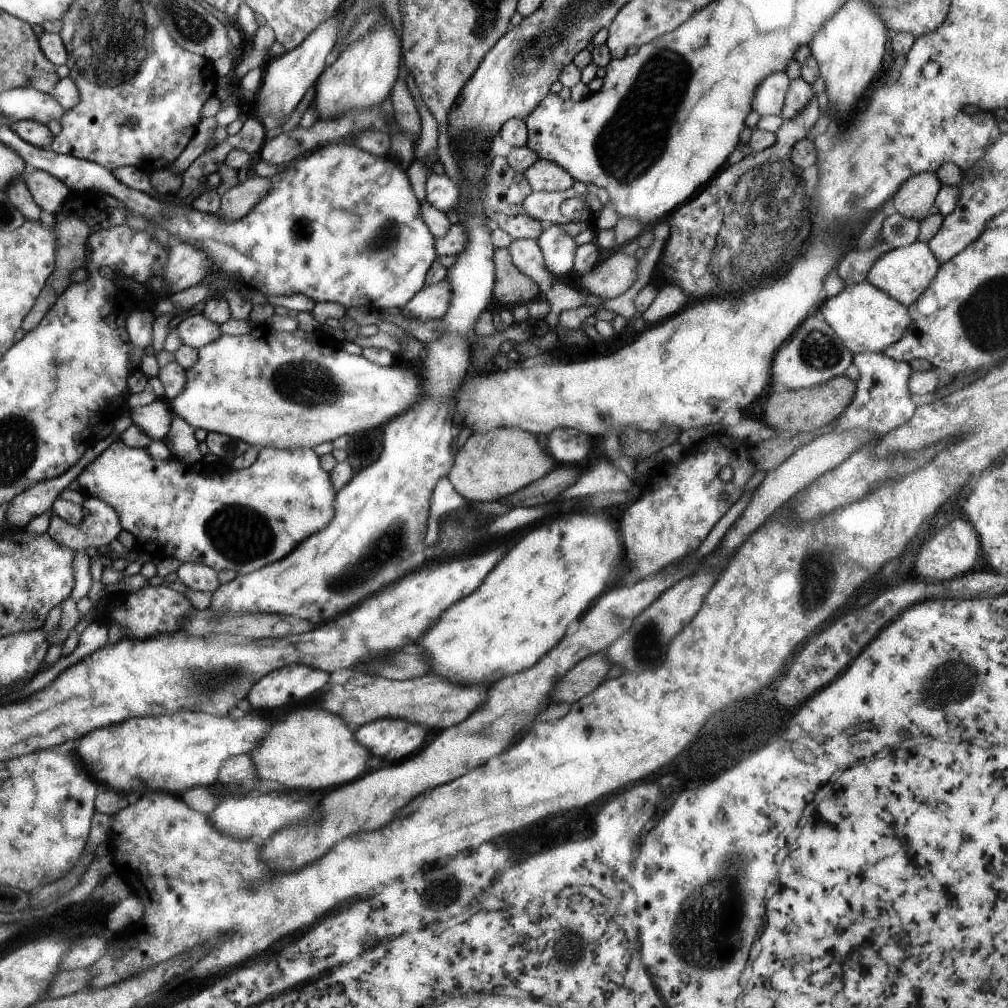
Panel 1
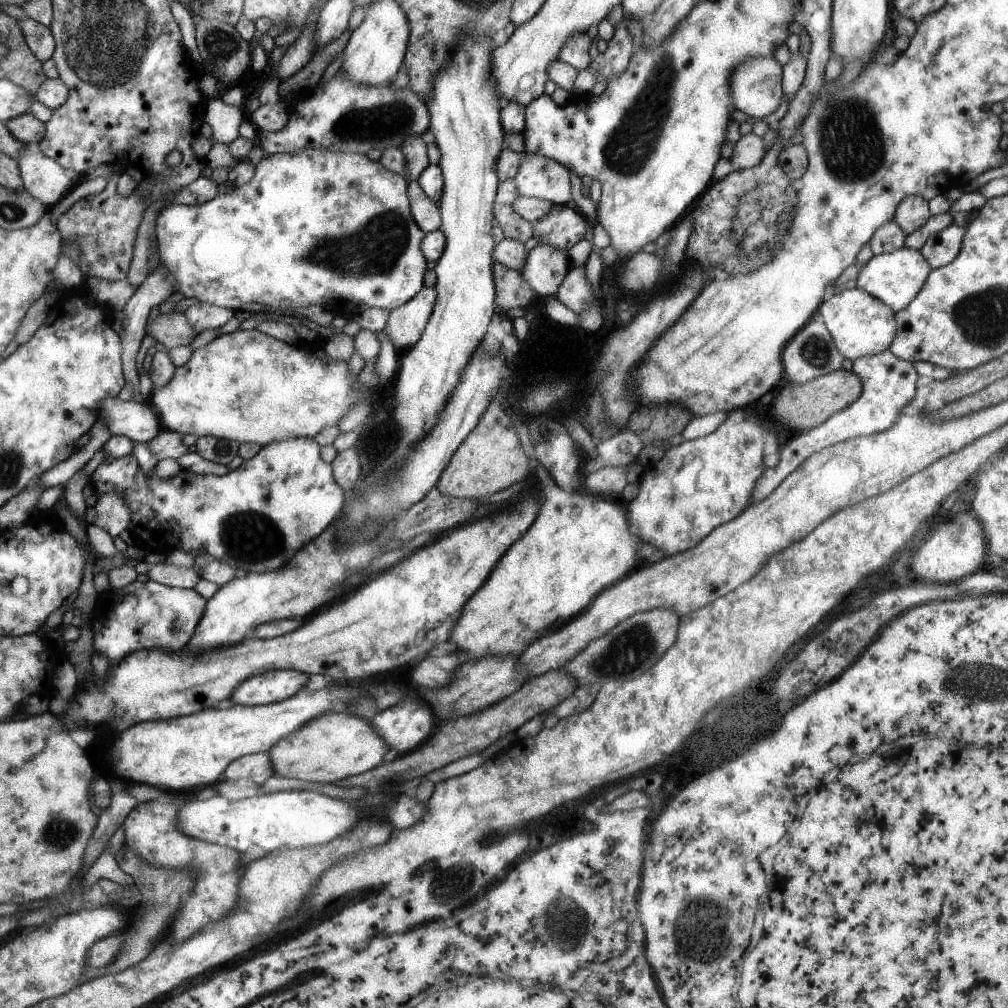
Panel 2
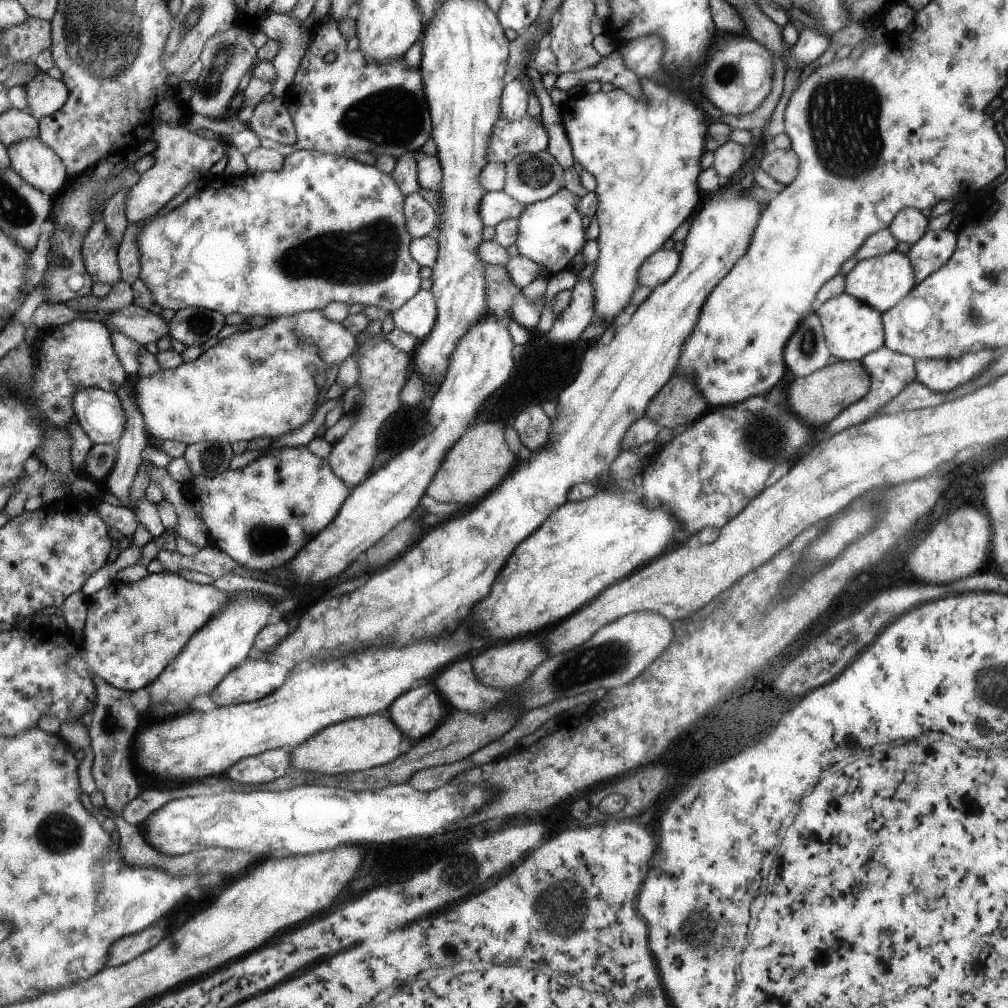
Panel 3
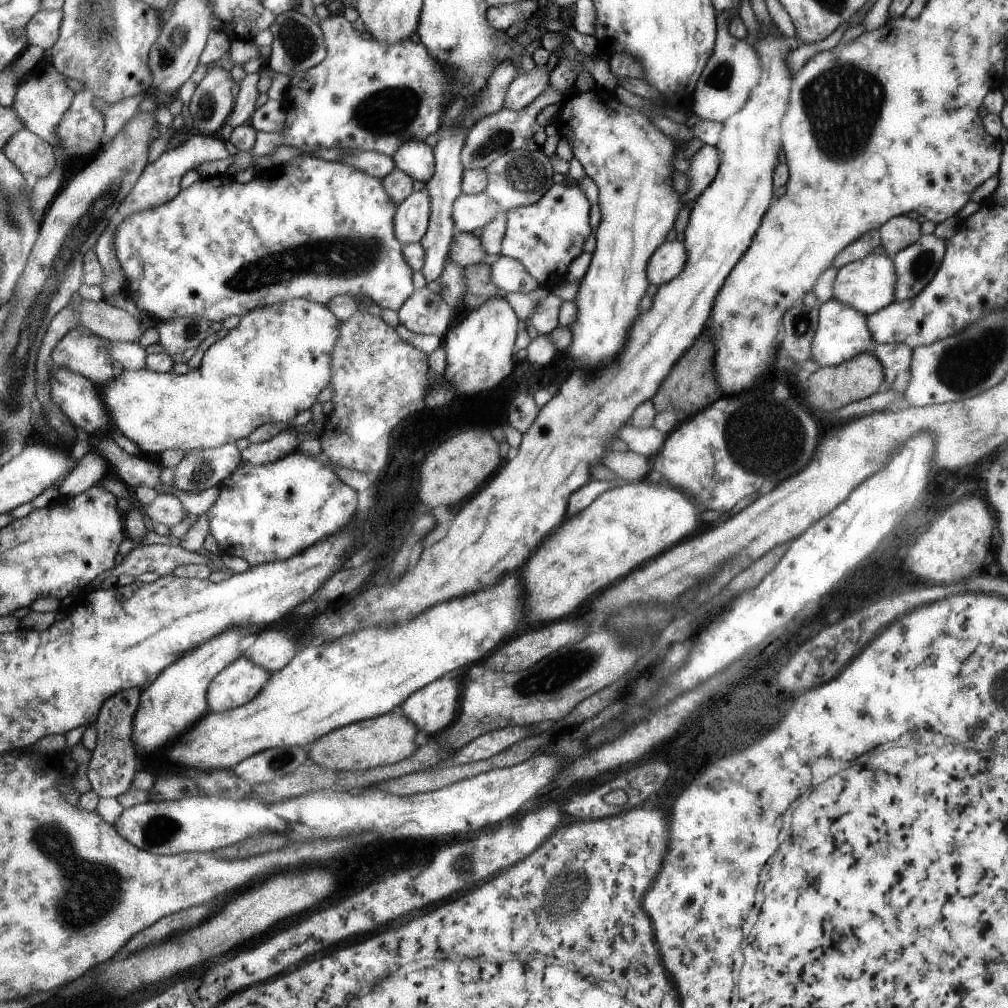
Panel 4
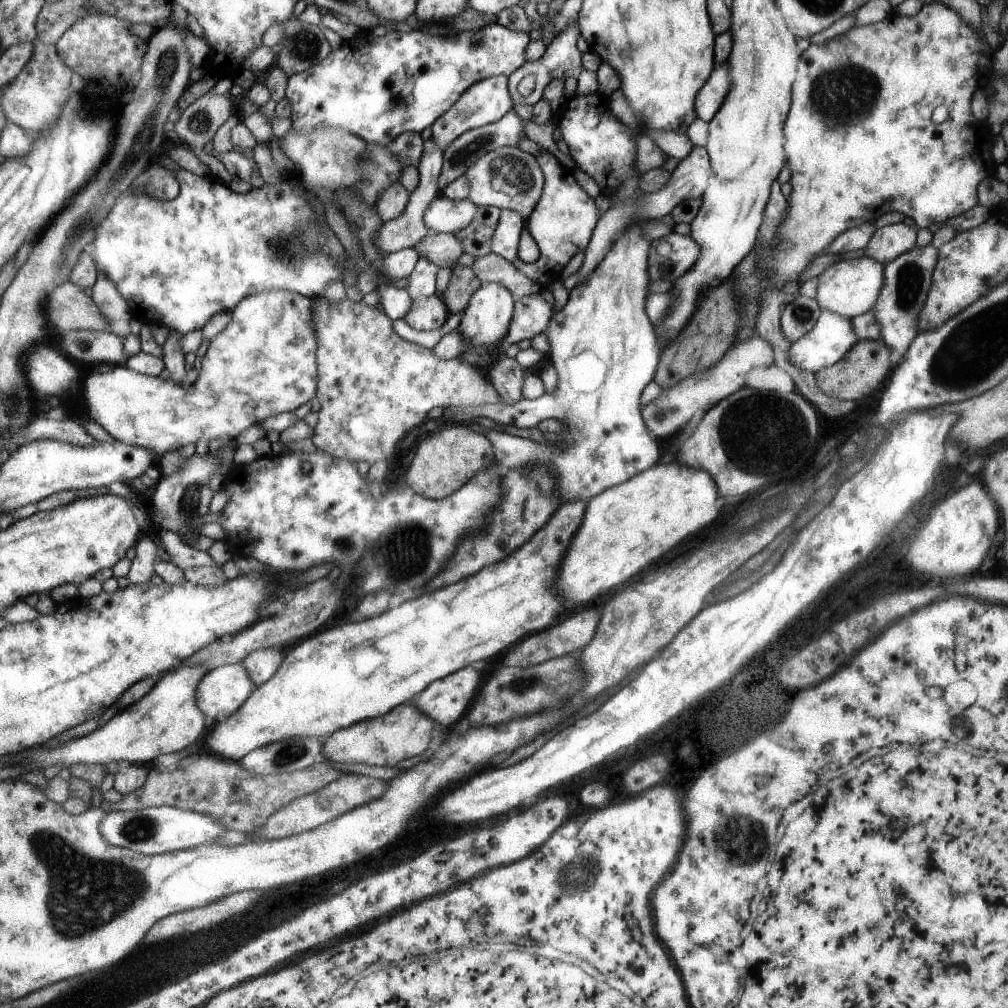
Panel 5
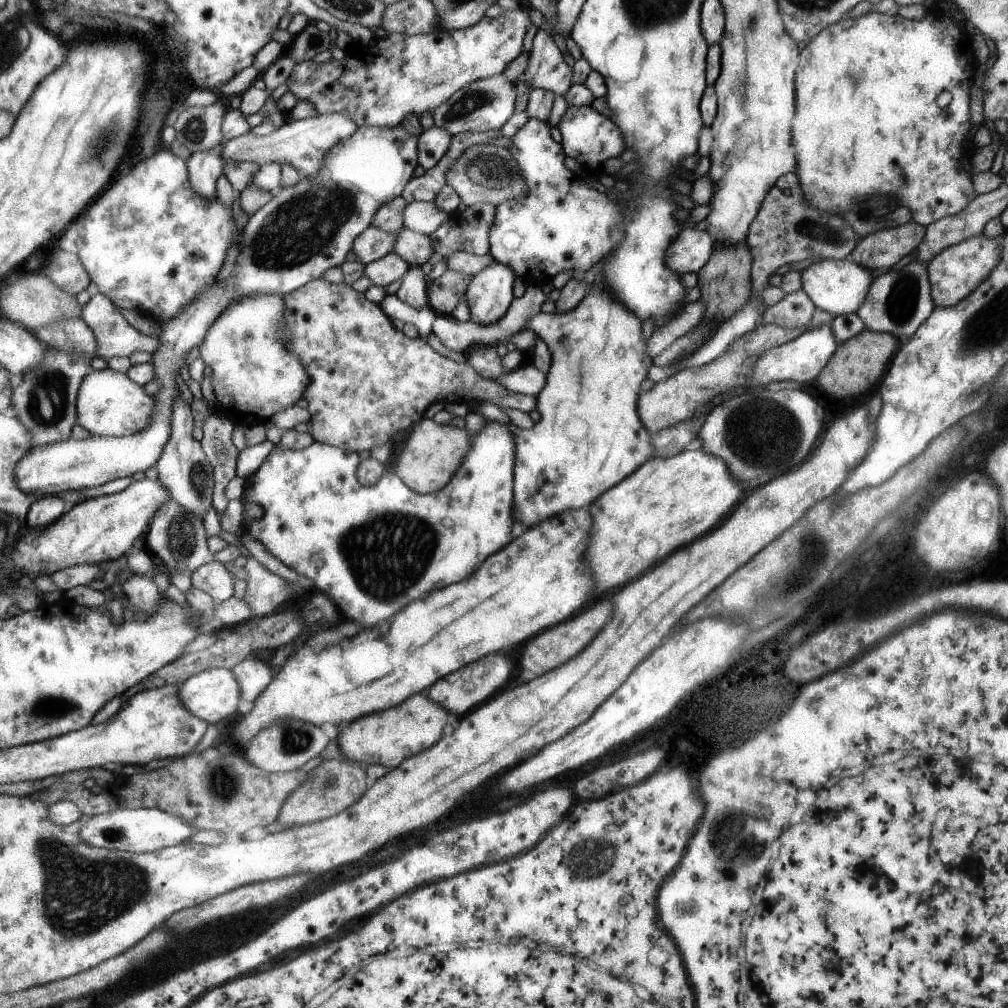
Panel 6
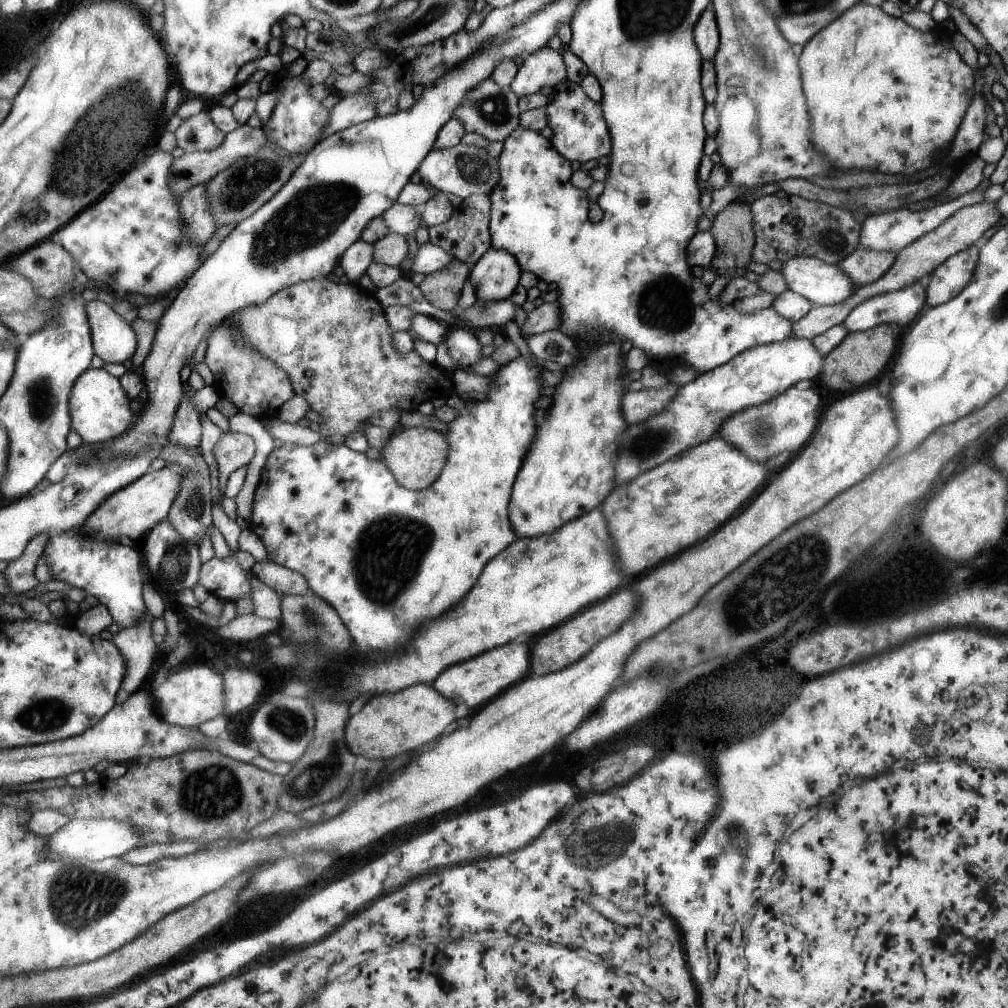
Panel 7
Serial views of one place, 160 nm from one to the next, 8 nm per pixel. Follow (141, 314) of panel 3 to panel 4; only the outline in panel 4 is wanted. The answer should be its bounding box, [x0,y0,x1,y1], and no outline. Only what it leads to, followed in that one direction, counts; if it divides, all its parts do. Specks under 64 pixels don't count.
[77,298,145,343]

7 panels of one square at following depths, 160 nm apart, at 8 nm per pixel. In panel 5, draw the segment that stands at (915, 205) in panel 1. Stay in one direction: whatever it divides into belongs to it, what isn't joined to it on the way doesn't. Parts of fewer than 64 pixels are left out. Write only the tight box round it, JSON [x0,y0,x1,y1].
[864,222,916,264]

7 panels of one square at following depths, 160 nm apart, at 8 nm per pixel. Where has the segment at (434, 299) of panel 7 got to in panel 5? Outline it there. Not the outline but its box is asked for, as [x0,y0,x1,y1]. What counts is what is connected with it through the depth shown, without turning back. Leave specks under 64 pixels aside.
[439,265,482,313]

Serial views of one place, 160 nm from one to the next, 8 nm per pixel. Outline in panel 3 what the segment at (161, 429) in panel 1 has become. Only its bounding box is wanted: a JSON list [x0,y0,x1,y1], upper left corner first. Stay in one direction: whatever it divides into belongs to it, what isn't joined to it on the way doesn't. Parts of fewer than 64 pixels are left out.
[74,389,128,445]

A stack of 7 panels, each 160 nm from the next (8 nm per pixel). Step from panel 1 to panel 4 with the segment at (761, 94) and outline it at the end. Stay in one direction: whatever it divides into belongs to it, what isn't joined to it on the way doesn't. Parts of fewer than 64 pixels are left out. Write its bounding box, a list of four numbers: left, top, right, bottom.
[689,8,760,123]

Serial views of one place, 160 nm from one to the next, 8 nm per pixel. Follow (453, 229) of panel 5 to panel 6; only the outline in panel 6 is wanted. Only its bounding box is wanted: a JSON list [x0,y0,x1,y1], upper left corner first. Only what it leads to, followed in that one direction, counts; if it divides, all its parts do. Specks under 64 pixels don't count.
[402,201,450,236]

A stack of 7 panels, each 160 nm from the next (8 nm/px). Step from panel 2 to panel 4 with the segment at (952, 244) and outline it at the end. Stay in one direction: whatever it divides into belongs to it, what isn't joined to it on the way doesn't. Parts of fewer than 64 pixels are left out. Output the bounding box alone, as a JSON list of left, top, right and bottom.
[891,233,945,301]

